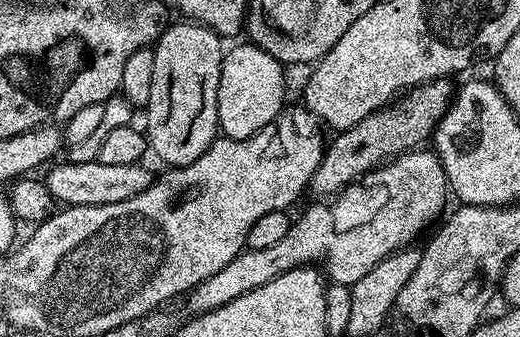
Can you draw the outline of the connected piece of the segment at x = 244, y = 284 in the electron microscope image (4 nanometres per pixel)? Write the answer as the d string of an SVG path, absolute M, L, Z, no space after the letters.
M412 149L402 157L396 157L376 167L368 175L364 175L357 183L350 183L343 191L334 196L330 201L315 201L315 204L304 213L300 219L296 218L291 224L289 233L280 242L274 243L269 249L244 249L240 251L225 269L213 273L201 285L187 292L185 302L191 310L192 316L204 315L206 311L217 309L253 289L261 289L273 277L281 273L289 273L298 267L318 265L322 274L332 284L340 287L351 285L364 277L375 265L383 259L387 259L395 251L410 248L415 243L414 239L434 221L444 214L443 206L449 199L447 174L441 165L441 161L430 150Z

